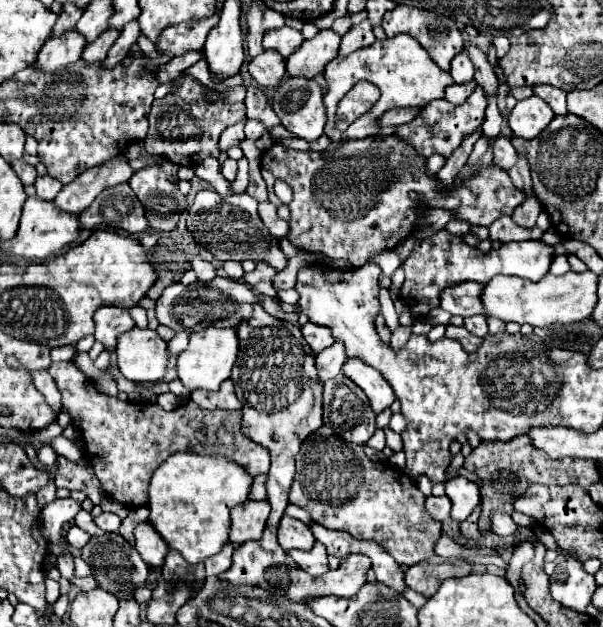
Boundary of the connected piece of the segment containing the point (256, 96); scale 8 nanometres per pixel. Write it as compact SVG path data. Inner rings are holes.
M249 85L245 89L245 107L247 107L247 117L263 121L267 129L279 125L279 117L275 115L271 103L267 101L267 95L259 87Z

